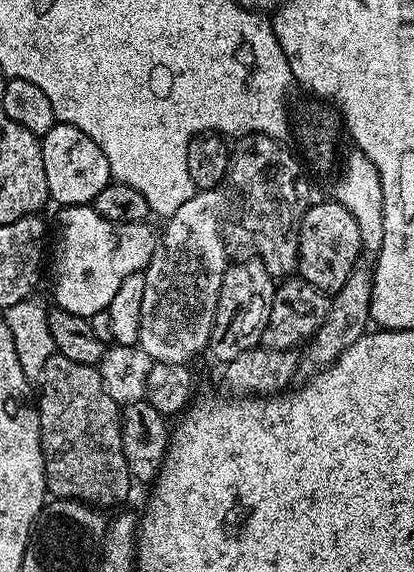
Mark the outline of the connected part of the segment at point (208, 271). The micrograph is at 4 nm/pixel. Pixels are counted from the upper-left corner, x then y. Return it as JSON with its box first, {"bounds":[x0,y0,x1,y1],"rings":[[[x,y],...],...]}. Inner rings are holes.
{"bounds":[138,189,229,363],"rings":[[[200,189],[185,203],[176,205],[175,214],[166,218],[151,261],[143,270],[141,327],[138,346],[152,362],[191,363],[211,344],[215,312],[222,280],[229,266],[219,212],[223,197],[219,189]]]}

